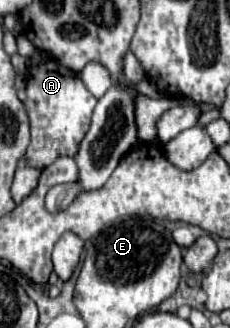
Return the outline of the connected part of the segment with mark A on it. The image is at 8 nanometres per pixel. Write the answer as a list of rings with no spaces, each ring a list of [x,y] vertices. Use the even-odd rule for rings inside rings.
[[[46,60],[40,66],[30,68],[26,84],[26,110],[30,116],[30,146],[26,152],[26,164],[32,168],[46,168],[60,156],[76,156],[86,130],[90,128],[90,116],[96,106],[96,98],[86,90],[80,74],[66,70],[60,62]]]

